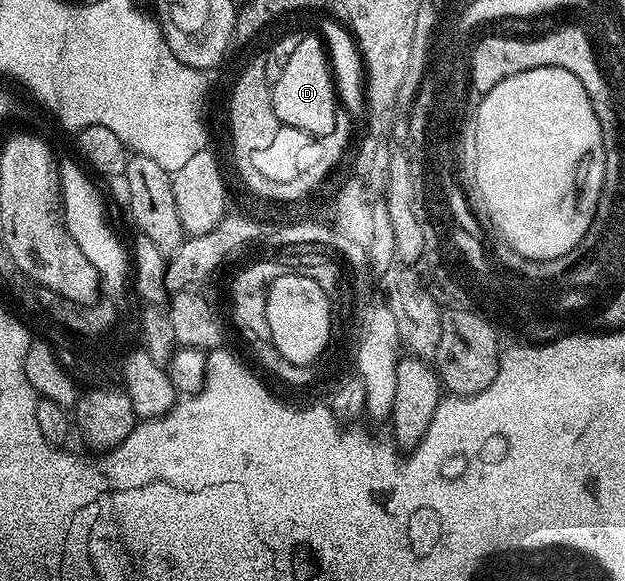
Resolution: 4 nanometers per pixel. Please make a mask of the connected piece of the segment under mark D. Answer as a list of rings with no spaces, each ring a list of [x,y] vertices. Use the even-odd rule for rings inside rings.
[[[302,36],[299,47],[291,54],[287,67],[279,74],[279,79],[271,82],[273,110],[278,122],[290,125],[312,137],[322,137],[335,131],[335,119],[339,108],[338,94],[334,88],[333,72],[325,42],[320,36]]]

